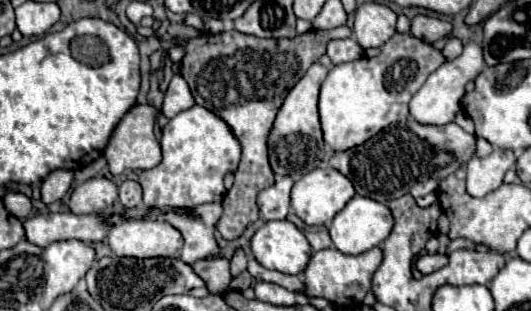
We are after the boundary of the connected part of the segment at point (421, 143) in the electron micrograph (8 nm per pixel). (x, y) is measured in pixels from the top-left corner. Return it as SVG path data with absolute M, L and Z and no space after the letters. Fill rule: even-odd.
M412 118L392 124L388 128L384 128L380 134L372 136L368 142L352 148L352 150L344 150L344 152L336 152L328 164L332 168L336 168L338 172L342 172L346 178L350 178L354 182L354 188L360 196L368 196L374 198L382 204L388 204L390 200L396 200L400 196L404 196L416 182L434 178L434 180L442 180L448 174L456 172L460 166L464 166L476 152L476 138L468 132L464 132L456 122L444 124L444 126L424 126L414 122Z

